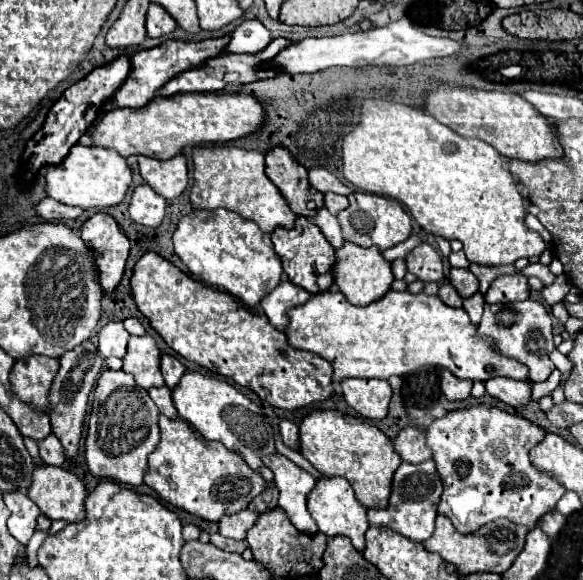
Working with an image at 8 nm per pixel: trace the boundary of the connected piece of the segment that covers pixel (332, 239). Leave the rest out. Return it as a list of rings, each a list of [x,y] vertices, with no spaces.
[[[322,206],[322,208],[316,210],[314,222],[316,222],[316,226],[322,230],[322,234],[328,238],[328,242],[330,242],[334,248],[340,248],[340,244],[344,242],[342,232],[340,232],[340,224],[338,224],[336,216],[332,216],[332,214],[326,210],[326,206]]]

